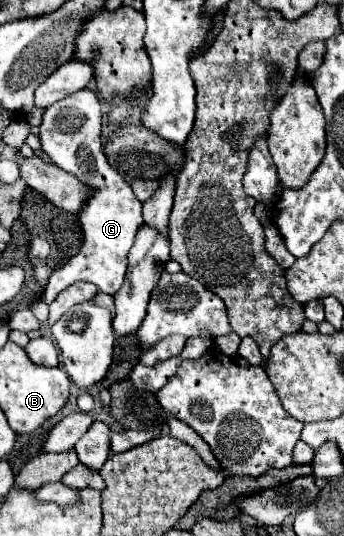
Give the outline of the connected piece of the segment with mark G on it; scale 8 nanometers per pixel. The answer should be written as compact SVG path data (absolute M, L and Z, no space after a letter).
M92 90L76 92L44 110L38 134L44 154L50 156L52 164L74 174L82 184L86 184L92 190L92 194L86 198L84 206L78 212L84 244L74 258L70 258L62 268L58 268L50 276L42 296L46 304L50 304L62 290L72 286L74 282L92 282L98 286L98 290L106 294L116 294L126 276L128 252L134 244L134 236L138 228L144 224L142 202L132 194L128 182L106 164L100 140L100 124L102 104L98 94Z

